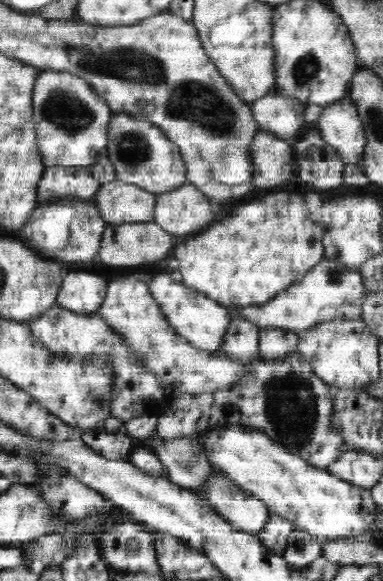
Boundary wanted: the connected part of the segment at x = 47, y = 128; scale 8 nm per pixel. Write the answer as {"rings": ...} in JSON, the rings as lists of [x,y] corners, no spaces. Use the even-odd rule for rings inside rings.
{"rings":[[[41,71],[34,83],[32,107],[37,148],[45,167],[91,166],[99,151],[107,147],[109,124],[114,112],[83,79],[68,72]]]}

